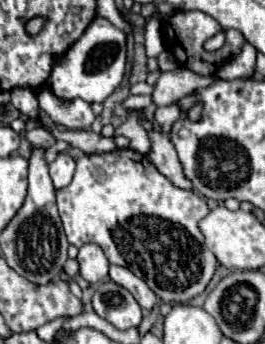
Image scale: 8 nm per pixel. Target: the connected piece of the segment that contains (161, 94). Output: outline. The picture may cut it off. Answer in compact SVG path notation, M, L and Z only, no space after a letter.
M177 68L173 72L163 72L161 74L159 82L153 88L151 98L153 98L153 104L165 106L165 104L171 104L173 100L177 100L181 96L187 96L195 88L207 88L215 82L217 82L217 76L201 78L201 76L193 74L187 68Z

